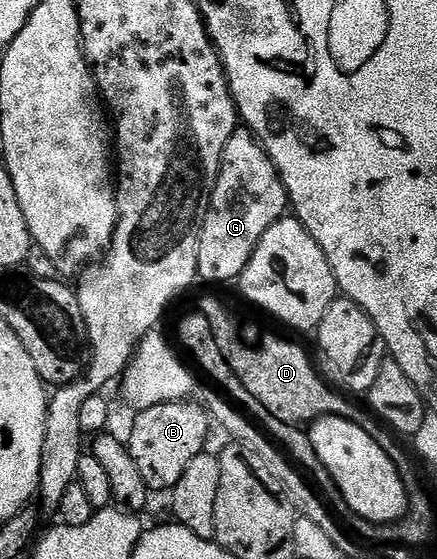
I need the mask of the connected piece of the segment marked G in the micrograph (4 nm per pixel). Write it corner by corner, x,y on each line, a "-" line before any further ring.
236,129
223,149
221,168
199,233
199,278
234,283
249,264
261,236
281,221
288,210
287,189
273,160
250,130

